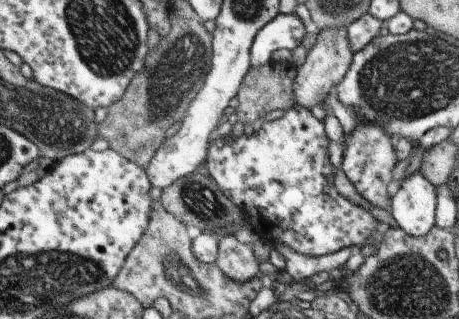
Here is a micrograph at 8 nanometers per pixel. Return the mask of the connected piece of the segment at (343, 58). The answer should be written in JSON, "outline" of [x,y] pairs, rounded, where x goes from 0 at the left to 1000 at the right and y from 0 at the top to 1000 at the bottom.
{"outline":[[[715,85],[715,91],[693,94],[688,135],[673,157],[671,179],[649,219],[649,235],[641,251],[641,298],[645,298],[645,326],[680,342],[697,329],[723,285],[745,260],[763,210],[771,197],[776,160],[763,141],[763,110],[754,85]]]}

